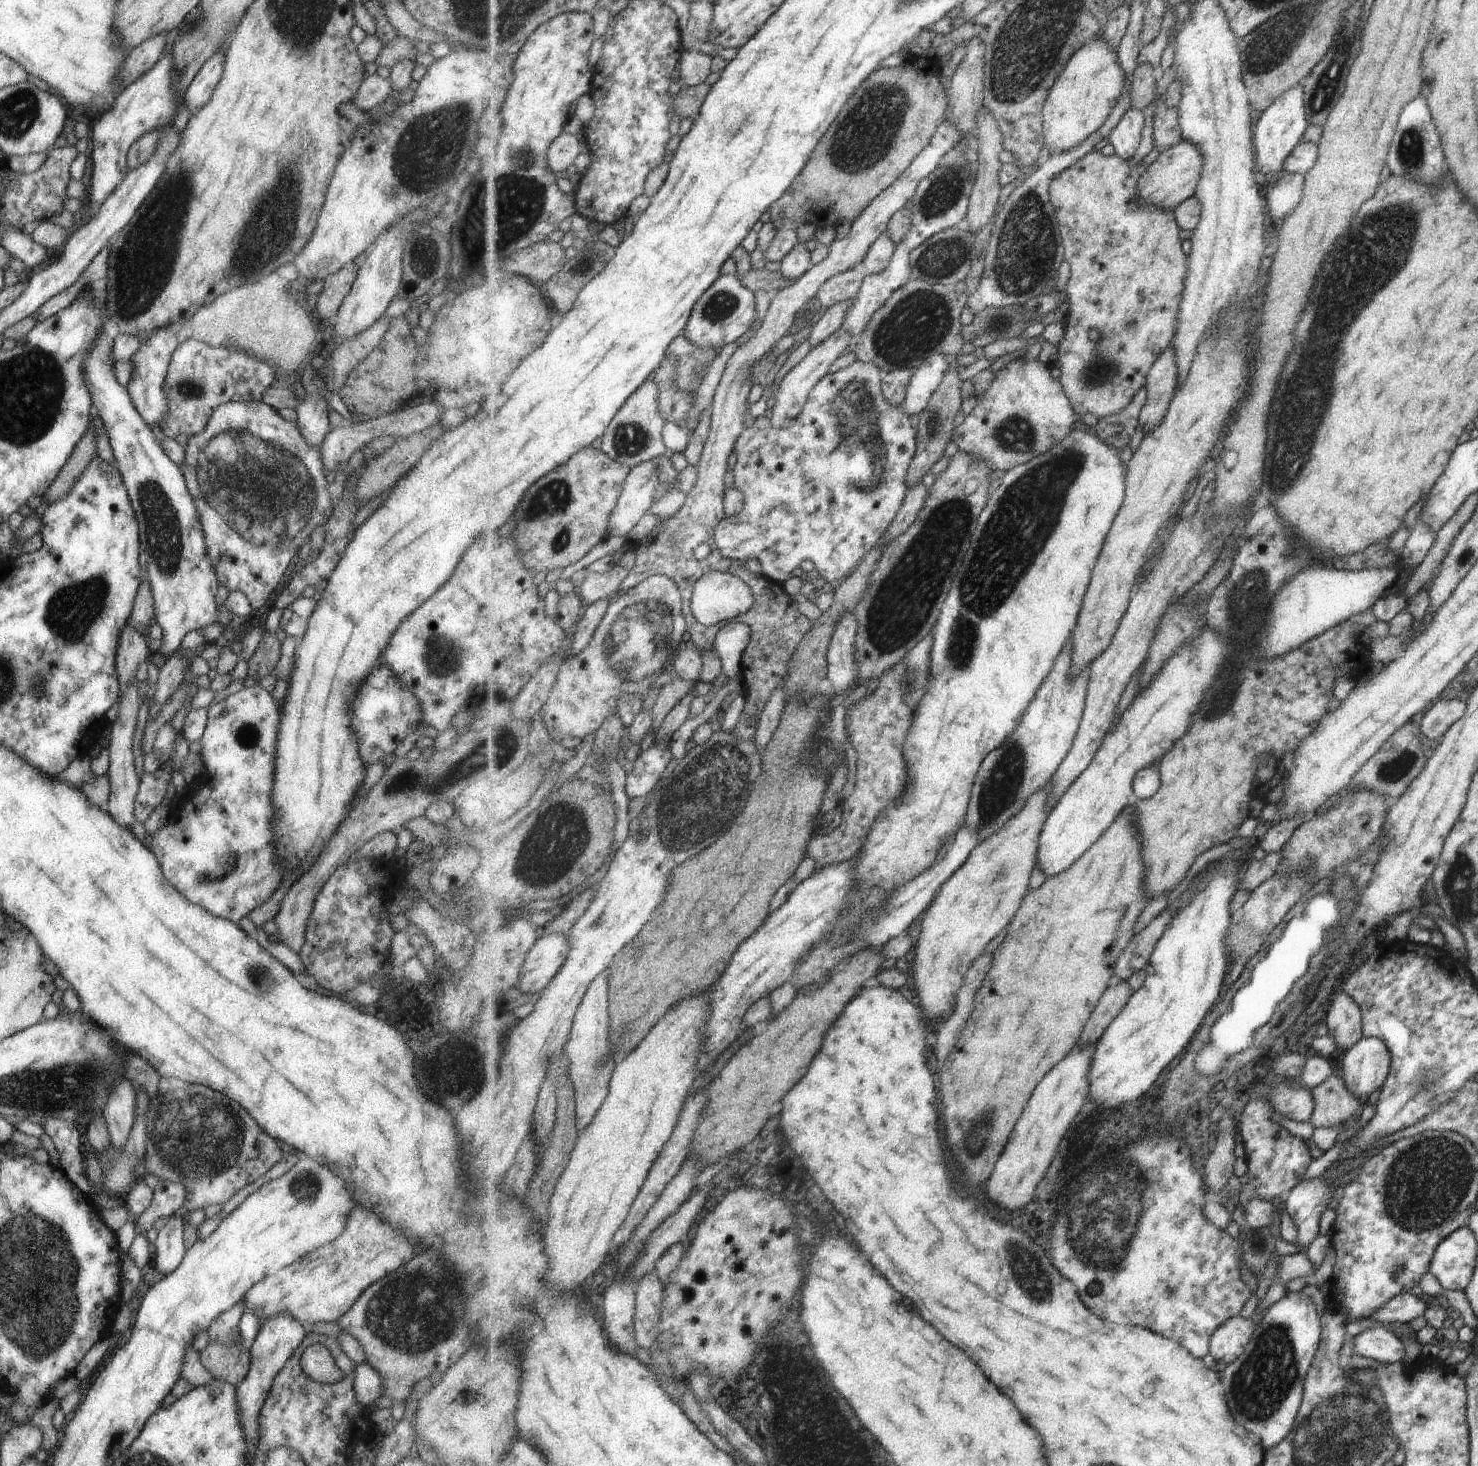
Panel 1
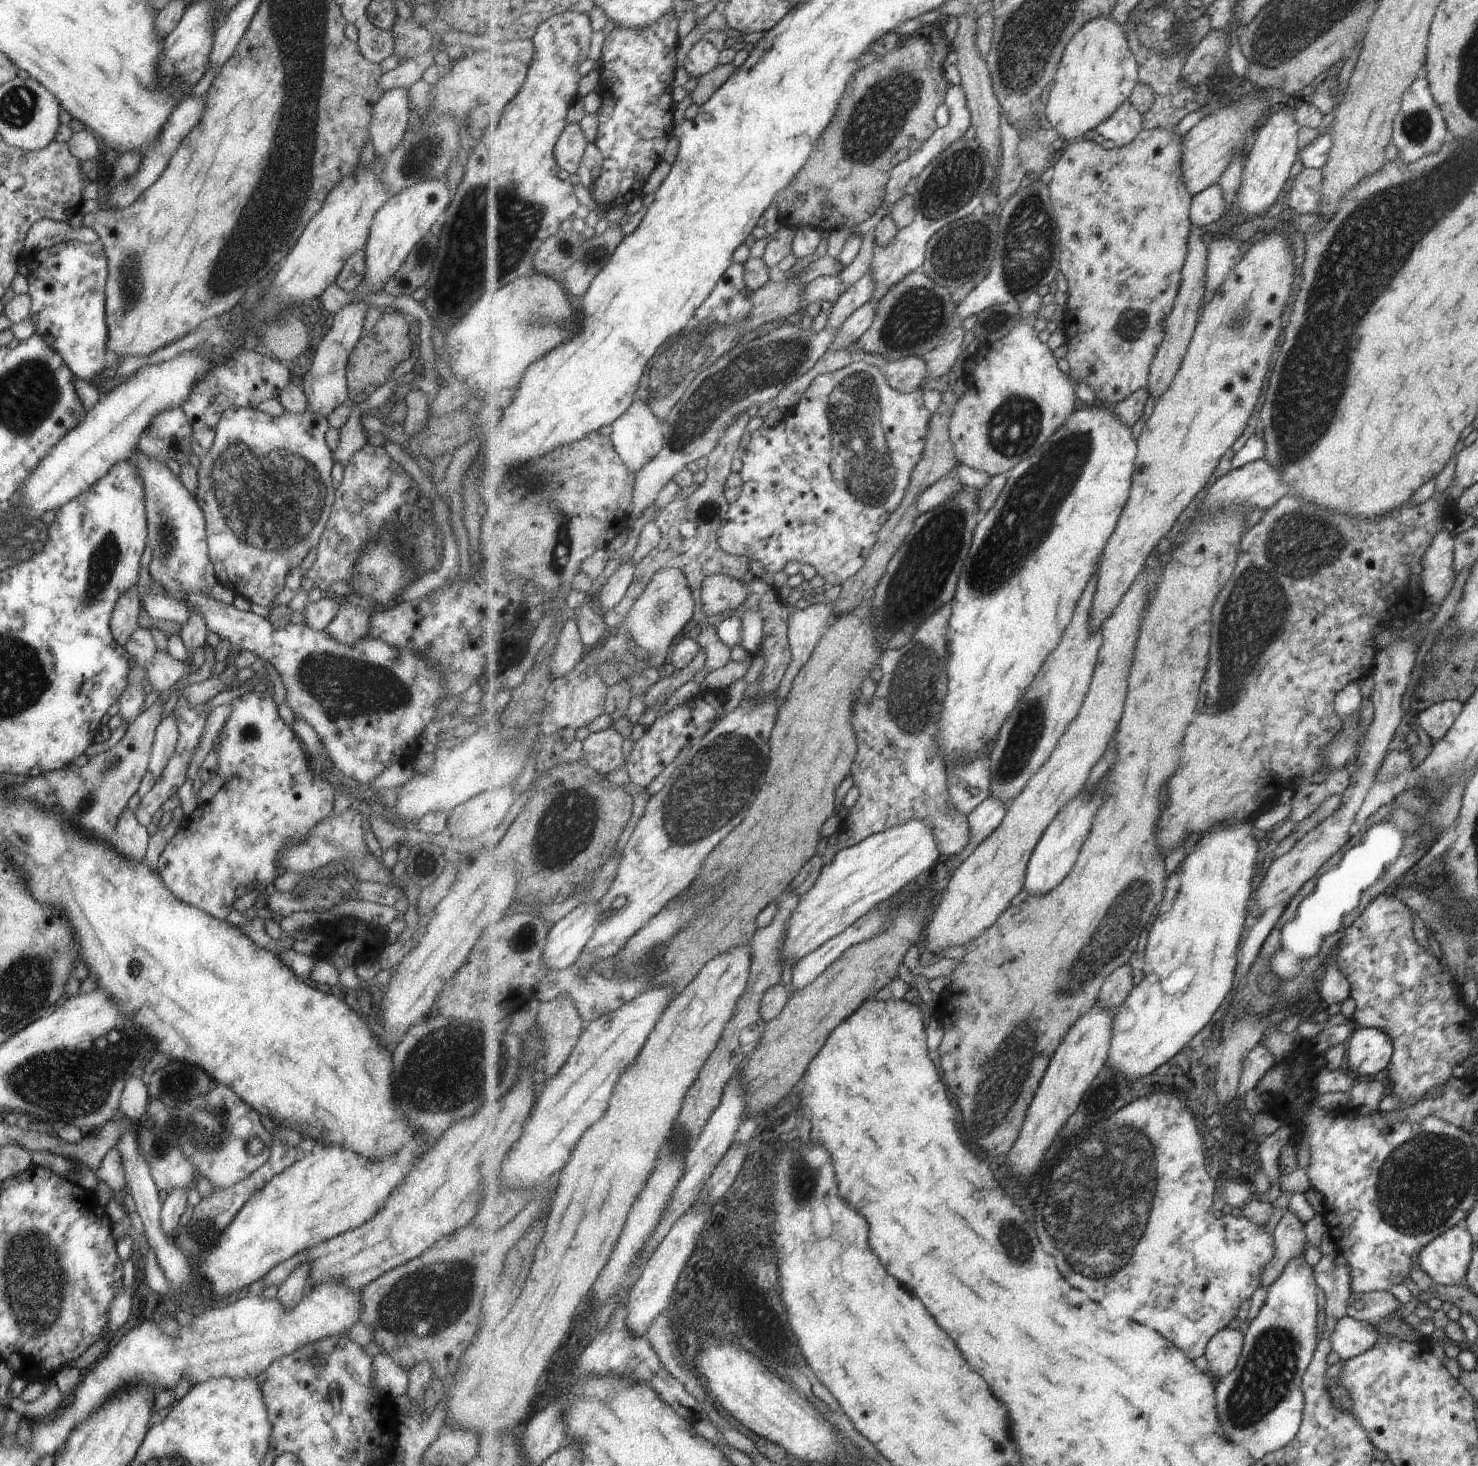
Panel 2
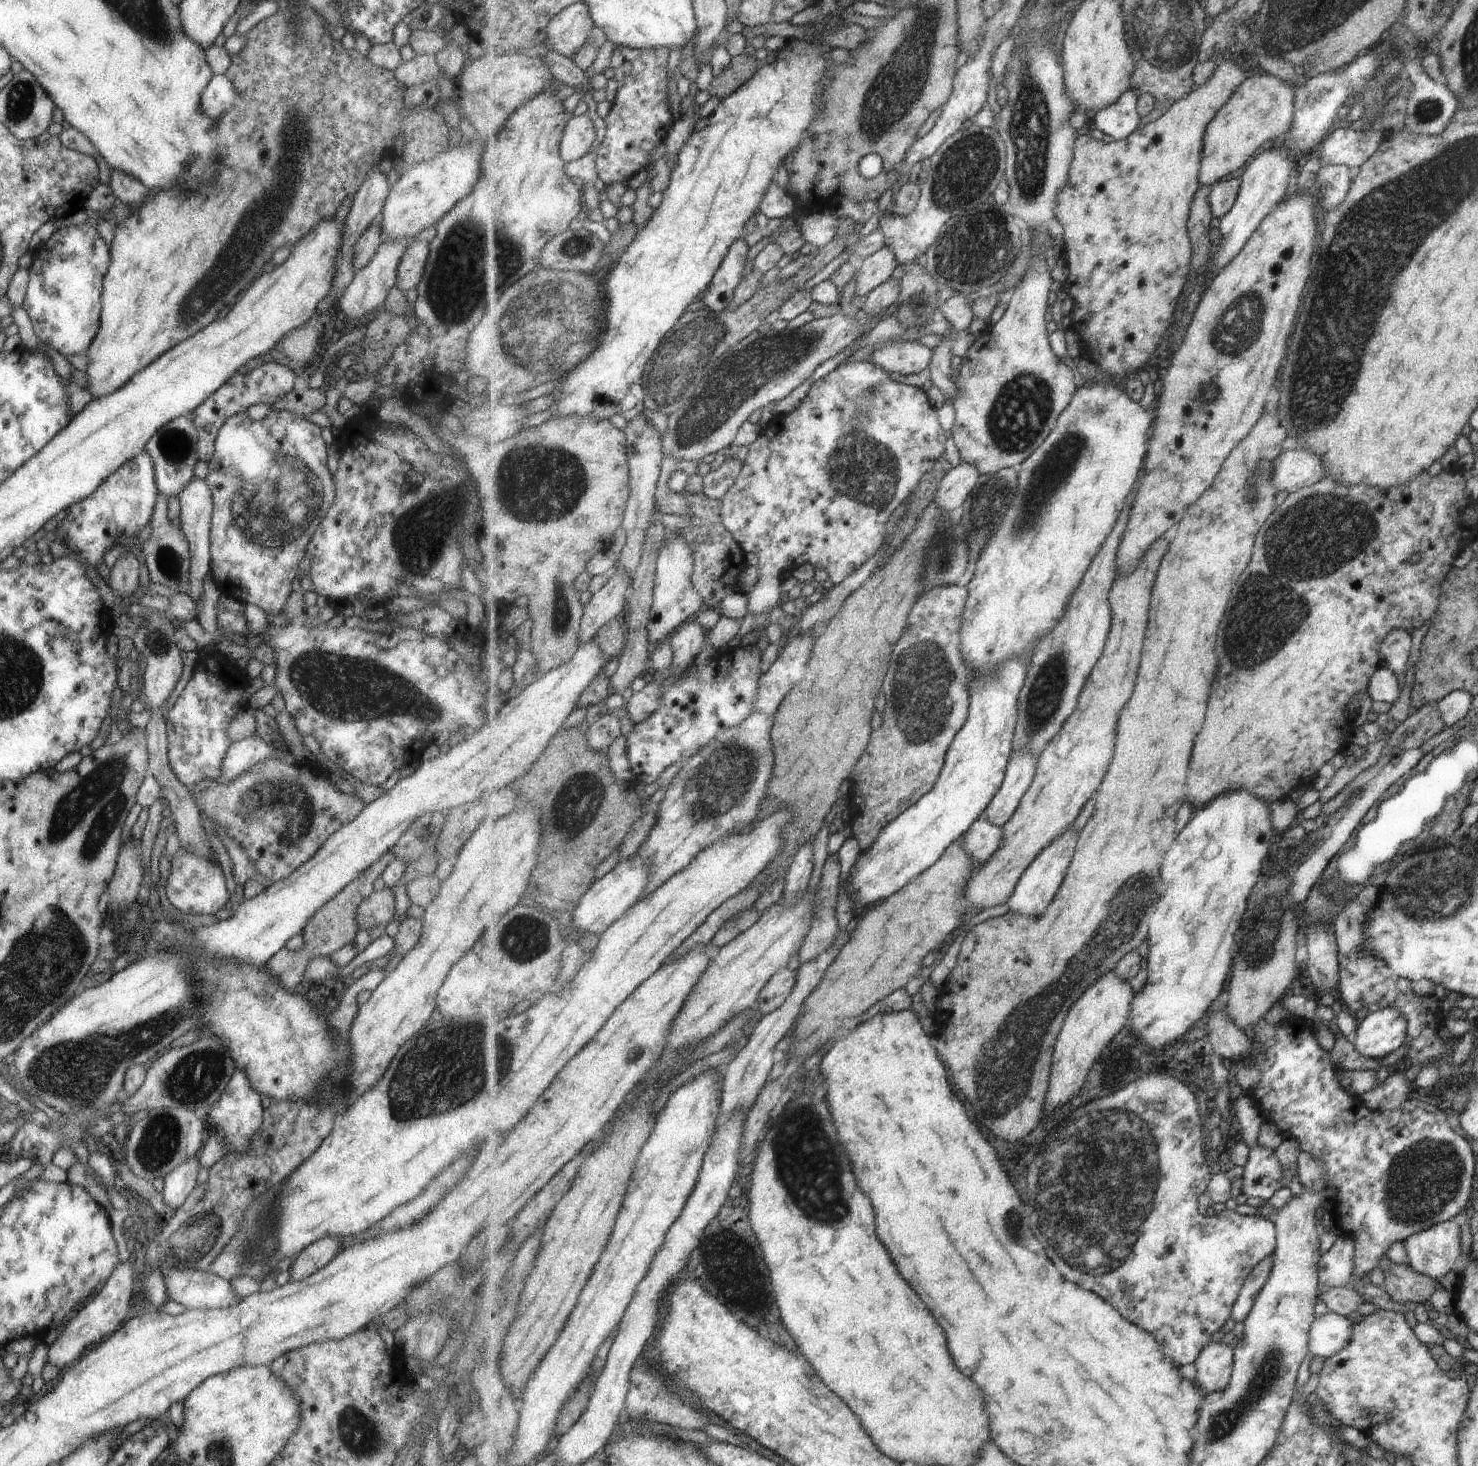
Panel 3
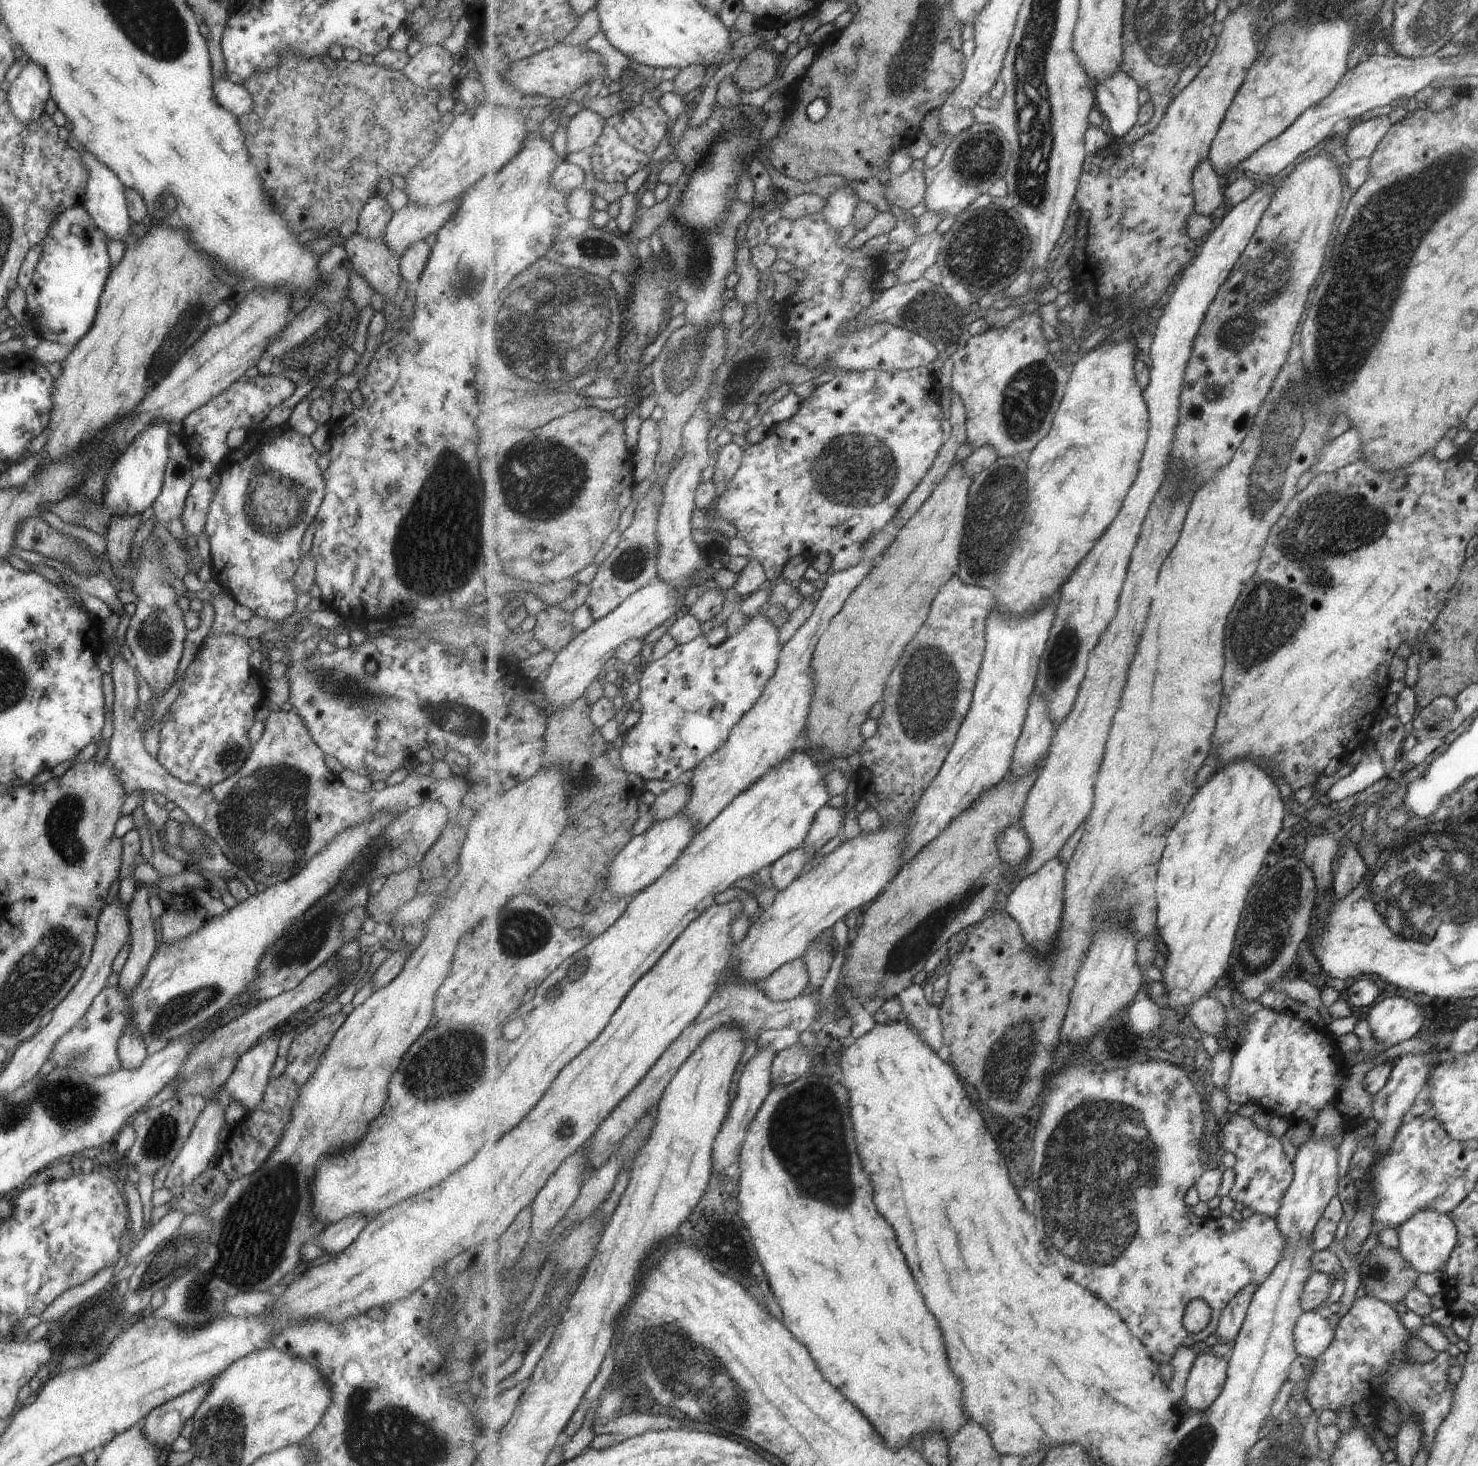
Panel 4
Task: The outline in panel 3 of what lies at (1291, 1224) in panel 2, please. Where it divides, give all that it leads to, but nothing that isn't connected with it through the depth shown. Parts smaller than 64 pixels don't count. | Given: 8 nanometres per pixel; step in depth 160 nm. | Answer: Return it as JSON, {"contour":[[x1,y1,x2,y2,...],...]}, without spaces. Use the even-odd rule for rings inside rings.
{"contour":[[1274,1254,1268,1256,1256,1266,1255,1270,1245,1281,1244,1288,1241,1289,1240,1297,1232,1310,1232,1318,1235,1322,1245,1322,1249,1318,1257,1297,1260,1296,1261,1290,1272,1276,1272,1270,1275,1266]]}

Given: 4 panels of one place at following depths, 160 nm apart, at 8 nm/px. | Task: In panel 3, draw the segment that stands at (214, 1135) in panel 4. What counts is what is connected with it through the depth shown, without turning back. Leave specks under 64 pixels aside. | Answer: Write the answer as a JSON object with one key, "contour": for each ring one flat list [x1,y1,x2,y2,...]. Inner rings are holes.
{"contour":[[199,1154,184,1160,163,1178,162,1199,166,1211,175,1211,183,1204,183,1200,193,1188,195,1178,199,1174,201,1166,198,1164]]}

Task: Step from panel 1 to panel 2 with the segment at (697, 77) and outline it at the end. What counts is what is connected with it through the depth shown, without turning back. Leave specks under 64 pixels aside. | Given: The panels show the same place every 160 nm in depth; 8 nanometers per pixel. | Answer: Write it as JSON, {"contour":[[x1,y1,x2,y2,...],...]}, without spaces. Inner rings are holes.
{"contour":[[701,38,686,54,683,70,686,74,702,77,719,65,720,50,710,40]]}

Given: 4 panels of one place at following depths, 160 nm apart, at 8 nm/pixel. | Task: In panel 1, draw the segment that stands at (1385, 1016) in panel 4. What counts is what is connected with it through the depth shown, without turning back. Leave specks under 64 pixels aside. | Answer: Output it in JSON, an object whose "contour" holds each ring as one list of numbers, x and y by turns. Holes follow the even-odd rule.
{"contour":[[1375,1037,1359,1039,1343,1053,1341,1080,1345,1088,1359,1101,1375,1092,1389,1072,1390,1054]]}

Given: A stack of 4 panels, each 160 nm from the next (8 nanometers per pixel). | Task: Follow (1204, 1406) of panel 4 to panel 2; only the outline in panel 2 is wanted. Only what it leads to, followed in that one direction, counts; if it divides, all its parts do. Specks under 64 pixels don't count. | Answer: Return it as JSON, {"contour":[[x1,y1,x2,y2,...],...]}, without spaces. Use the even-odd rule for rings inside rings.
{"contour":[[1223,1329,1209,1341,1206,1358,1209,1373,1216,1379,1222,1379,1237,1368,1244,1350,1244,1336,1239,1329]]}

